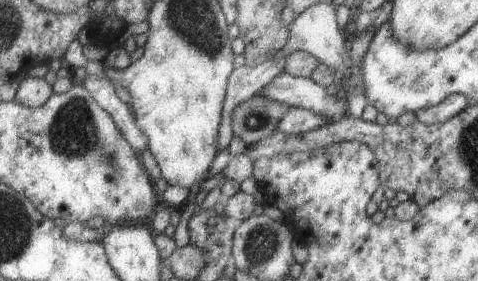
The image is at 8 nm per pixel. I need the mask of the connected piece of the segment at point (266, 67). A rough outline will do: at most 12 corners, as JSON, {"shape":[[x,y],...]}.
{"shape":[[264,61],[230,72],[216,136],[216,154],[233,136],[231,113],[283,71]]}

